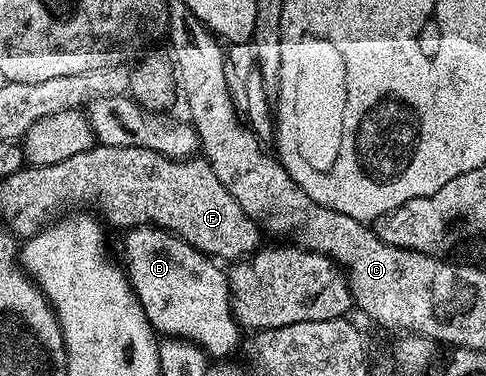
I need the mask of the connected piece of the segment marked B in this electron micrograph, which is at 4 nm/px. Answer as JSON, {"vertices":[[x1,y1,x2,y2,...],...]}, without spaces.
{"vertices":[[137,227,127,230,123,237,122,268,157,334,190,341,200,346,209,358,228,359,240,341,242,329,232,313,227,272,220,270,221,266,207,253,187,245,167,229]]}

